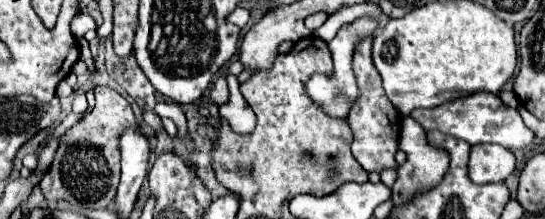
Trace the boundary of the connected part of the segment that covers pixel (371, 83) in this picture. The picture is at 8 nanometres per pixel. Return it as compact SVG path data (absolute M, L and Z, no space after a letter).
M372 38L360 42L354 52L354 74L358 80L360 98L348 116L348 124L350 124L350 130L354 132L354 142L352 142L354 158L360 162L360 166L366 172L382 172L384 168L398 166L394 160L394 154L398 150L398 136L400 136L402 120L400 120L398 110L390 104L390 100L384 94L382 80L370 58L370 50L372 50Z

